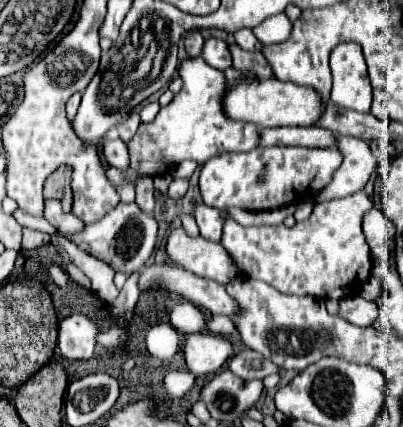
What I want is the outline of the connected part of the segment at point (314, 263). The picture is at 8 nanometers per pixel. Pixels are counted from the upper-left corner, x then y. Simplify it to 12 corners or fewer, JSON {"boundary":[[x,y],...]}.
{"boundary":[[365,191],[221,245],[281,293],[343,299],[371,275]]}

